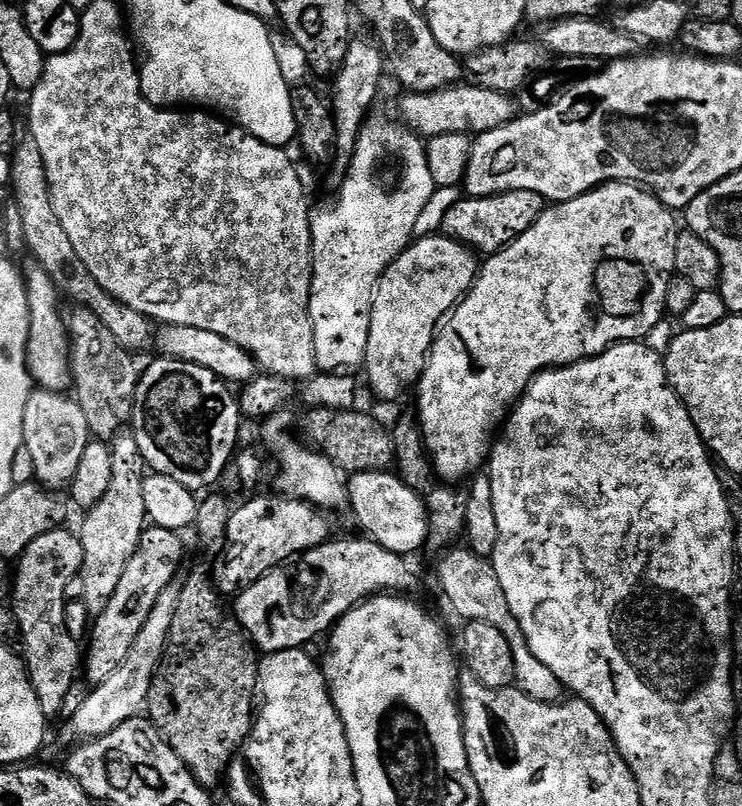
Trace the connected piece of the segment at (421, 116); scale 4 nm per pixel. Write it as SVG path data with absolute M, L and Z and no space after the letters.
M461 82L437 92L408 92L400 100L399 123L409 127L421 138L438 134L479 134L498 130L518 115L518 104L507 92L486 90L471 82Z

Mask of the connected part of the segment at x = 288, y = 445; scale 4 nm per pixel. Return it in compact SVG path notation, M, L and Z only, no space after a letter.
M288 410L273 412L262 424L262 438L264 434L264 440L272 447L272 452L276 455L276 464L280 467L280 473L276 476L275 491L294 500L305 500L307 504L313 504L321 510L340 507L343 509L348 498L345 477L323 452L299 439L296 441L294 437L287 436L287 432L294 428L294 416L292 420L291 414L284 411Z

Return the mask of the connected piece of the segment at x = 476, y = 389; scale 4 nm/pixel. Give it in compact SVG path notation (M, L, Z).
M603 184L600 188L590 190L586 194L582 194L573 200L567 200L561 204L552 204L545 207L544 212L534 222L534 226L530 226L530 230L526 230L526 234L522 234L512 244L508 244L501 252L489 255L488 260L483 261L482 267L476 273L476 281L472 283L472 289L466 293L463 300L452 309L450 315L443 321L442 327L437 331L436 339L432 342L432 350L428 354L428 365L424 368L424 373L420 376L420 382L414 389L416 395L416 409L415 415L418 417L420 426L420 433L424 435L424 447L432 461L433 468L436 469L437 476L441 481L452 482L448 480L464 480L467 481L473 474L479 473L485 467L486 461L490 455L490 445L494 440L494 433L497 431L498 425L511 413L517 400L523 396L529 386L532 384L532 379L540 375L541 372L547 372L549 368L564 368L568 364L577 364L580 360L589 360L591 356L600 356L606 349L612 347L614 344L623 344L625 342L640 342L643 341L649 334L650 330L654 330L654 326L658 326L660 320L665 319L666 313L664 310L664 303L666 302L666 286L668 285L668 278L670 273L675 269L674 254L676 253L676 238L678 235L678 227L676 228L676 220L673 209L668 208L662 203L654 193L638 184Z

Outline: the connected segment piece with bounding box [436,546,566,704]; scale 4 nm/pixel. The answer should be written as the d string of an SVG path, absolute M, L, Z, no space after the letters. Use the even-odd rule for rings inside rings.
M453 546L439 560L436 576L444 587L444 596L448 599L449 606L461 616L461 621L490 622L490 626L494 626L506 638L506 643L514 654L515 687L538 702L557 703L565 695L564 684L554 678L554 673L542 662L538 662L538 658L534 658L514 614L510 614L510 602L506 602L506 594L502 594L502 585L498 582L498 574L494 574L491 563L485 557L474 554L467 546Z

